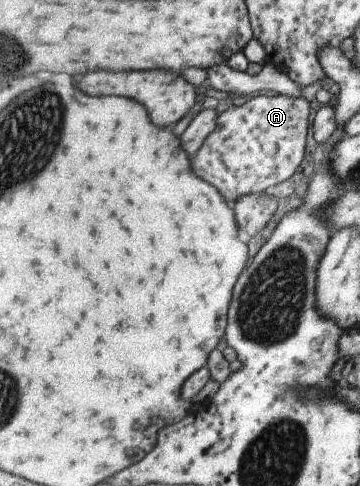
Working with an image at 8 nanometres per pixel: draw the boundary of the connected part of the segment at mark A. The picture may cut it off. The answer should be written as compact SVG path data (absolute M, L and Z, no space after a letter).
M262 93L242 106L231 106L218 115L217 127L192 157L199 177L212 183L228 201L267 191L295 175L305 159L311 107L306 97Z

